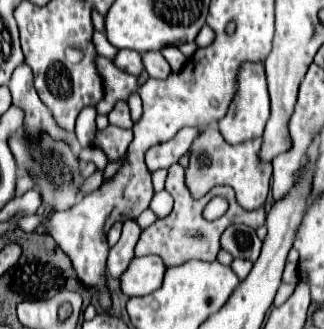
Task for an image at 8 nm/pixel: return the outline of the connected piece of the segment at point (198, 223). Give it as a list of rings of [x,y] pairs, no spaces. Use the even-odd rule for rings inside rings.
[[[174,163],[172,167],[168,167],[168,177],[166,177],[166,187],[164,187],[172,197],[174,197],[174,209],[172,213],[166,217],[166,219],[158,219],[154,221],[148,229],[142,231],[138,243],[136,243],[136,249],[134,249],[134,255],[136,257],[144,257],[144,255],[158,255],[162,257],[164,265],[166,267],[176,267],[176,265],[182,265],[190,259],[200,259],[200,261],[214,261],[220,253],[220,235],[224,233],[224,229],[228,225],[234,225],[234,223],[244,223],[244,225],[250,225],[254,229],[258,229],[260,225],[264,225],[266,221],[266,213],[264,209],[256,209],[256,211],[244,211],[236,205],[236,199],[234,199],[234,191],[232,187],[214,187],[208,195],[204,195],[202,199],[192,199],[190,191],[186,189],[186,183],[184,183],[184,171],[182,171],[182,165],[180,163]],[[214,197],[224,197],[228,201],[228,211],[214,219],[214,221],[206,221],[202,211],[206,207],[206,203]]]

